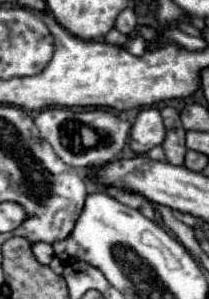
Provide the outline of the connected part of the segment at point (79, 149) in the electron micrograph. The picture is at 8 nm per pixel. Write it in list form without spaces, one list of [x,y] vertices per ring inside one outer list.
[[[45,109],[35,117],[35,125],[41,137],[53,147],[53,151],[71,167],[99,169],[111,163],[123,151],[131,125],[121,121],[117,115],[95,109],[95,111],[71,111],[71,109]]]

